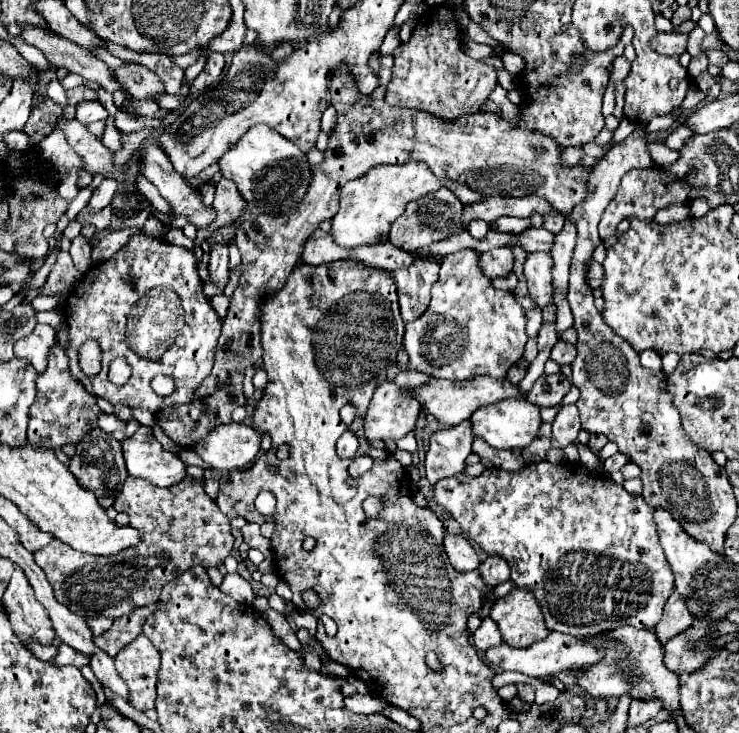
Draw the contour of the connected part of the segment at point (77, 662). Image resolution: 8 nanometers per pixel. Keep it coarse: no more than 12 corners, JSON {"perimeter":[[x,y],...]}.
{"perimeter":[[60,645],[52,665],[82,667],[88,663],[80,651]]}

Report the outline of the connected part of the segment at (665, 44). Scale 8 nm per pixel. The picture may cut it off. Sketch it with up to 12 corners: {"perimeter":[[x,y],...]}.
{"perimeter":[[658,33],[652,47],[662,55],[682,55],[686,33]]}

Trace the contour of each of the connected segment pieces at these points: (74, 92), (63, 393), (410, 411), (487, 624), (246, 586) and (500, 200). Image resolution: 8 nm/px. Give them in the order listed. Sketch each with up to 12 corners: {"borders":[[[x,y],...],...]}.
{"borders":[[[86,87],[68,89],[70,107],[66,117],[74,117],[76,103],[98,99],[98,91]],[[58,343],[36,377],[32,445],[76,445],[100,407]],[[392,381],[376,389],[364,417],[368,441],[414,429],[418,401]],[[490,617],[474,631],[478,651],[502,643],[502,635]],[[228,573],[220,589],[228,597],[252,603],[250,583],[238,573]],[[536,194],[490,197],[464,207],[462,221],[556,213]]]}

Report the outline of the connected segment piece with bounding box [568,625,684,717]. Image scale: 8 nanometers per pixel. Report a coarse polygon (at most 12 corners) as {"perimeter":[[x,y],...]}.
{"perimeter":[[654,627],[596,637],[604,661],[568,671],[592,697],[658,697],[680,709],[678,675],[664,667]]}

